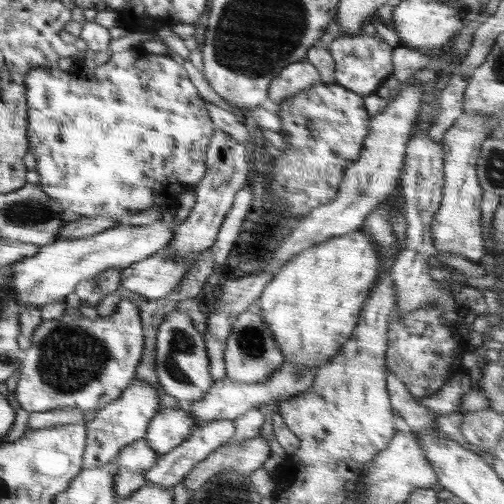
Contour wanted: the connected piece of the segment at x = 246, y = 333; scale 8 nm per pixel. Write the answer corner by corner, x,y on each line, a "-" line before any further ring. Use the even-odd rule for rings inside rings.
242,312
233,323
230,335
226,339
225,373
226,377
236,382
258,383
272,375
284,362
284,355
274,342
272,330
267,326
263,316

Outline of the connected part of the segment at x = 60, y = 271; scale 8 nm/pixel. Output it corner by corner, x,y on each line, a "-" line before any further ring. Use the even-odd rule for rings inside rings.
165,218
146,224
131,226
128,223
118,225
88,238
57,240
39,248
39,253
31,258
24,258
12,264
12,293
18,299
18,305
25,310
28,305
42,305
66,302
68,294
74,292
78,282
90,280
110,268
123,270
127,266
141,262
144,258
161,251
172,242
177,226
-
170,223
170,225
169,225

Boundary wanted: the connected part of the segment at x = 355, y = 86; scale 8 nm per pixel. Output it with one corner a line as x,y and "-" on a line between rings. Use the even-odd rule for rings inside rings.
378,34
341,36
331,42
329,50
334,59
334,65
336,65
334,82
363,97
375,94
394,70
394,65
392,65
393,47
388,45

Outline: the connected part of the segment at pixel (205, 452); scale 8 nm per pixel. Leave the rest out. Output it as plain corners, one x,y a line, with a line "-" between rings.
212,420
202,423
194,432
188,434
188,438
182,444
178,444
174,450
167,454
162,454
158,463
146,470
142,471
146,477
146,484
160,485
160,487
173,488
181,482
189,474
190,470
196,466
198,462
206,459
214,450
226,444
235,434
234,420

